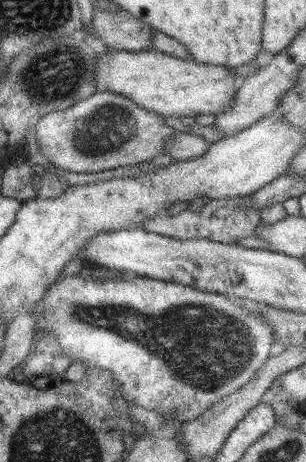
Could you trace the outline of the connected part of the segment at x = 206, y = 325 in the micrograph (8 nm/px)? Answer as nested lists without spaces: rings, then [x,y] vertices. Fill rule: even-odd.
[[[79,274],[66,275],[67,279],[63,277],[63,281],[55,281],[48,289],[43,299],[39,299],[37,305],[33,305],[27,314],[37,318],[39,329],[33,335],[35,350],[42,345],[37,342],[37,338],[43,334],[50,334],[55,338],[56,347],[65,356],[71,356],[71,360],[75,362],[83,362],[91,364],[100,369],[108,371],[112,375],[112,380],[116,381],[118,391],[123,399],[127,399],[136,406],[143,407],[143,409],[156,411],[165,418],[175,418],[175,422],[183,423],[197,420],[197,416],[201,414],[216,401],[221,401],[224,397],[235,393],[240,387],[243,387],[253,375],[256,375],[258,369],[261,369],[265,362],[267,362],[268,353],[273,346],[274,335],[271,327],[261,319],[255,317],[249,309],[243,309],[239,305],[233,305],[231,301],[227,301],[225,296],[215,293],[203,292],[194,289],[190,286],[183,286],[176,282],[160,281],[157,279],[149,279],[145,276],[135,276],[135,278],[127,278],[126,280],[115,281],[99,281],[99,279],[83,279]]]

